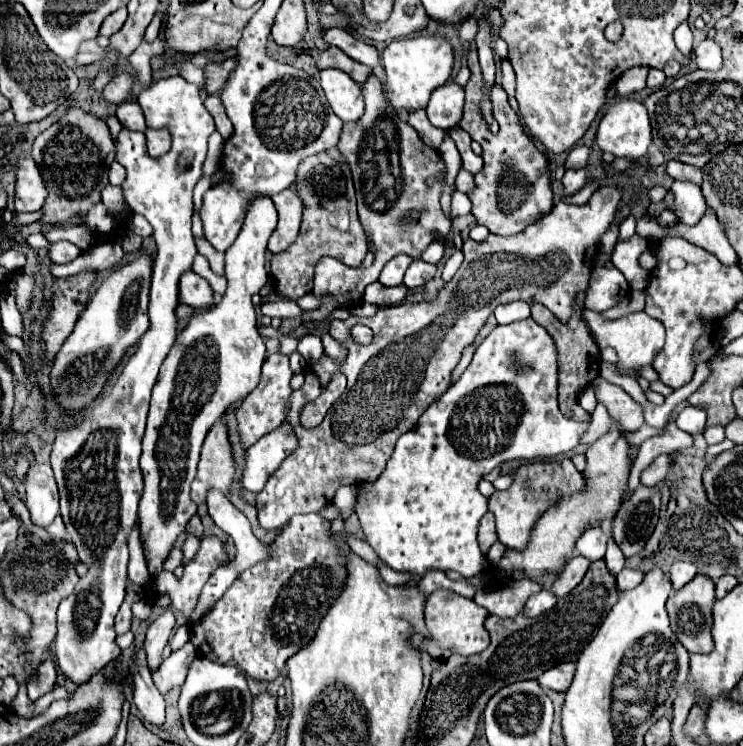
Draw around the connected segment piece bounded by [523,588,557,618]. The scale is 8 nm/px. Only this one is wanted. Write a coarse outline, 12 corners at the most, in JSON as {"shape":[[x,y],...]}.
{"shape":[[543,588],[527,600],[527,618],[551,610],[557,602],[553,592]]}

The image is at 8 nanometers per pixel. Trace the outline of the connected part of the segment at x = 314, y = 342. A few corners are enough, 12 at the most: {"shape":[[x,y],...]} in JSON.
{"shape":[[305,334],[297,350],[307,362],[319,362],[323,344],[319,334]]}

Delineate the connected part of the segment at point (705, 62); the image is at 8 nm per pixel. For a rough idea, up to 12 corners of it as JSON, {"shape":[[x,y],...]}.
{"shape":[[705,38],[695,48],[701,70],[721,70],[723,56],[713,38]]}

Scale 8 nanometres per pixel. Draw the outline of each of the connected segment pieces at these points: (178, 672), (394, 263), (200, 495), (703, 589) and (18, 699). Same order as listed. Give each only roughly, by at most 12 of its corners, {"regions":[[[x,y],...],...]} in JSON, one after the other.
{"regions":[[[187,642],[173,652],[157,672],[153,682],[165,696],[185,682],[195,660],[195,648]],[[395,258],[381,270],[383,286],[403,284],[405,270],[413,258]],[[227,422],[207,432],[191,500],[207,514],[207,490],[231,490],[237,472]],[[671,566],[667,612],[689,652],[713,648],[713,580]],[[19,684],[19,692],[9,704],[17,716],[31,716],[33,702],[27,696],[27,684]]]}

